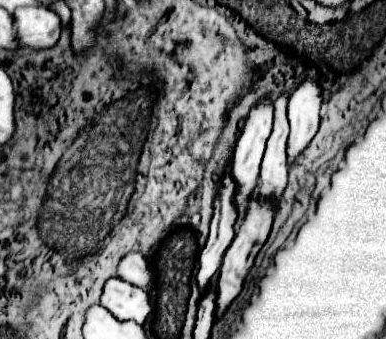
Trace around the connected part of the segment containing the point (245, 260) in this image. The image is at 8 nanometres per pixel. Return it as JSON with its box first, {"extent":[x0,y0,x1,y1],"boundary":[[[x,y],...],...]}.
{"extent":[215,196,273,320],"boundary":[[[257,196],[251,198],[247,214],[235,234],[235,240],[231,242],[231,246],[227,248],[227,254],[223,258],[223,266],[219,270],[219,280],[217,280],[217,312],[215,312],[215,320],[221,320],[225,310],[231,306],[231,302],[239,296],[239,292],[243,290],[245,278],[251,272],[251,268],[255,266],[255,258],[261,252],[261,248],[265,246],[269,232],[271,232],[271,224],[273,224],[273,208],[269,204],[263,204],[261,200],[257,200]]]}

